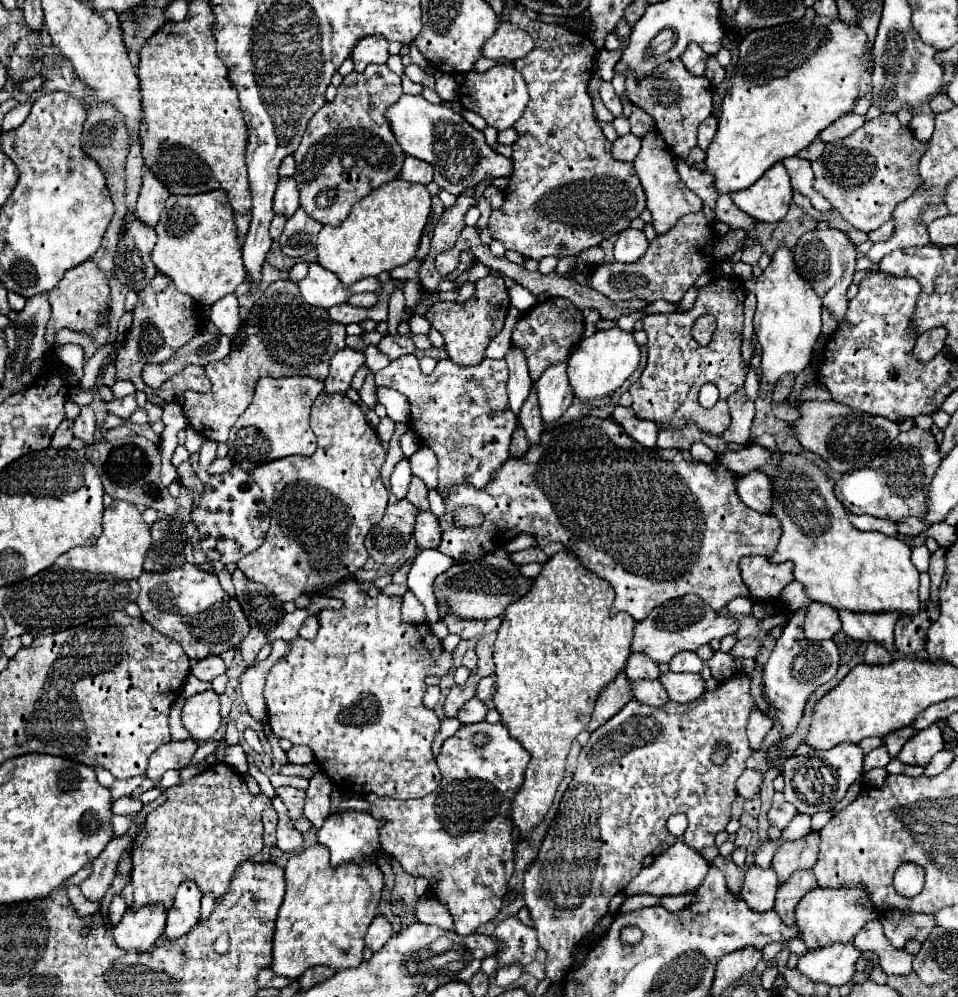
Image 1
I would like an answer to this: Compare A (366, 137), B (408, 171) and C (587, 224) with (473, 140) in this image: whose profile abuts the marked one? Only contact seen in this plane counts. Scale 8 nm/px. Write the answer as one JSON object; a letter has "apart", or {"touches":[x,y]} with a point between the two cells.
{"A":{"touches":[391,128]},"B":{"touches":[423,161]},"C":{"touches":[512,166]}}

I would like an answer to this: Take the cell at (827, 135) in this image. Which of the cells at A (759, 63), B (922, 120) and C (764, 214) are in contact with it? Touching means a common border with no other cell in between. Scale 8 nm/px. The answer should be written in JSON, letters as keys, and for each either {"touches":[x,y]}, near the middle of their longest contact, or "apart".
{"A":{"touches":[834,121]},"B":"apart","C":"apart"}

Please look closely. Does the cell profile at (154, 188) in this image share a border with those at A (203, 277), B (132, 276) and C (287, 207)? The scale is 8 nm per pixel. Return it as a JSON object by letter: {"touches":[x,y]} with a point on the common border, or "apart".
{"A":{"touches":[162,210]},"B":{"touches":[142,221]},"C":"apart"}

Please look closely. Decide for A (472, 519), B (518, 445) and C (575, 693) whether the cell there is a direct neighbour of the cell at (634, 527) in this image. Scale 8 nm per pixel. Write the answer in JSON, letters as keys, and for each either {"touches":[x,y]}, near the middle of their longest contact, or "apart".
{"A":{"touches":[468,527]},"B":{"touches":[523,454]},"C":{"touches":[592,571]}}

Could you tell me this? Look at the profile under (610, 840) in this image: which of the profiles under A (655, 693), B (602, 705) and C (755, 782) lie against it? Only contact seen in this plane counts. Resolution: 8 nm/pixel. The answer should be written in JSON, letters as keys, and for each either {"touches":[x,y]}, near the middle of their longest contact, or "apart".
{"A":{"touches":[649,705]},"B":{"touches":[612,717]},"C":{"touches":[737,779]}}

